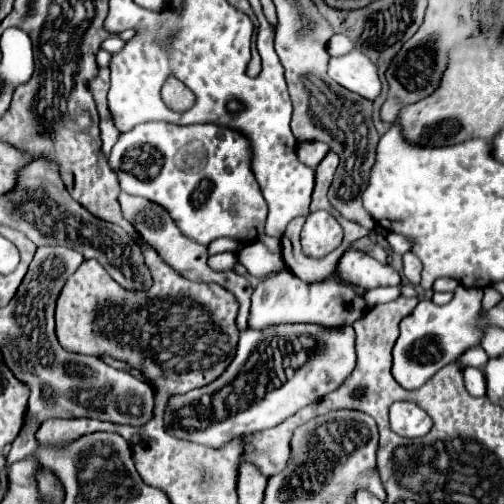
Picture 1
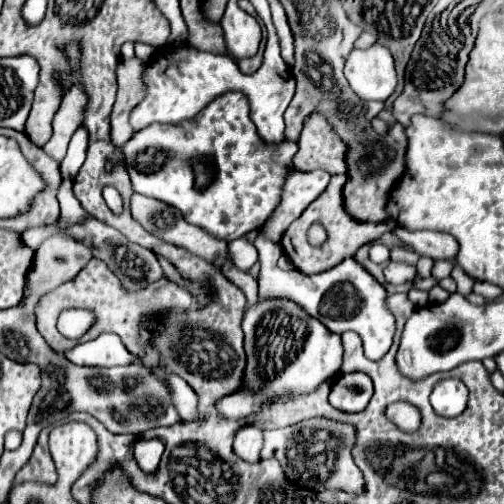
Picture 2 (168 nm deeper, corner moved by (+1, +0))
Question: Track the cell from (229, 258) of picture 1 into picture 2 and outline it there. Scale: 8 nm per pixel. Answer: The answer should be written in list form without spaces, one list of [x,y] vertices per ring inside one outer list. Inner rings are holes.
[[[247,238],[229,242],[227,252],[229,252],[229,260],[233,262],[233,266],[243,272],[247,272],[257,262],[257,250],[251,242],[247,242]]]

